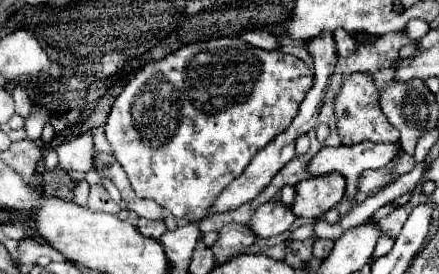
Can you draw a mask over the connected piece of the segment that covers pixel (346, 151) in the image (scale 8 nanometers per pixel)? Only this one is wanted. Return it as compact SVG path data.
M365 140L353 146L337 146L337 148L321 148L321 152L311 160L309 172L329 174L341 172L347 178L347 196L353 200L357 192L357 176L367 168L383 168L387 166L399 152L397 144L377 144Z

